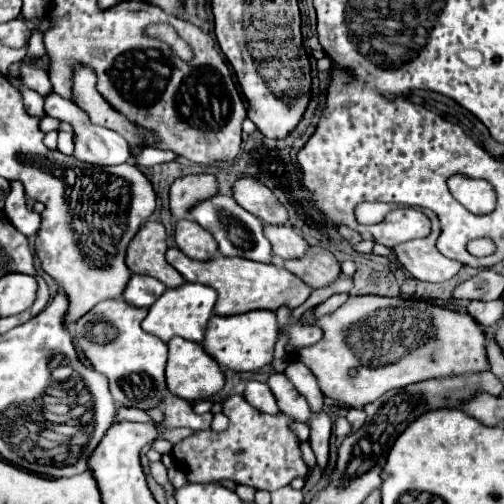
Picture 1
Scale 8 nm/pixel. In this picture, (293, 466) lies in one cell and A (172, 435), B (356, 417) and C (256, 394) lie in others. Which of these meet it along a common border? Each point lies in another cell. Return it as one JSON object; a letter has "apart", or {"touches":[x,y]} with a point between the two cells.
{"A":{"touches":[183,438]},"B":"apart","C":{"touches":[258,408]}}

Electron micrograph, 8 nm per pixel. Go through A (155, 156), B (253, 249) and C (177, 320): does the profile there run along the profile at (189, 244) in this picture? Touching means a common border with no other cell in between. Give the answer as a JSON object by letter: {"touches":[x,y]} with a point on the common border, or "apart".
{"A":"apart","B":{"touches":[208,231]},"C":"apart"}

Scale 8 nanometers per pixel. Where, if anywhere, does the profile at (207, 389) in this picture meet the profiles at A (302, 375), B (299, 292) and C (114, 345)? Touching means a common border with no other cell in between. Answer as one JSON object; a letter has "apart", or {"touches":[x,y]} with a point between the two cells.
{"A":"apart","B":"apart","C":{"touches":[165,367]}}

